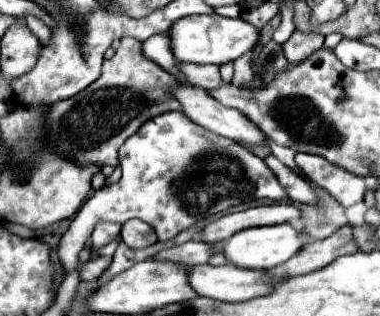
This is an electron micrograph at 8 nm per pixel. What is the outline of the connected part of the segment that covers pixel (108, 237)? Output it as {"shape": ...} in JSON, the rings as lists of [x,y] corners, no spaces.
{"shape":[[[100,221],[96,227],[94,227],[94,233],[90,237],[90,243],[94,247],[102,247],[102,245],[108,245],[110,241],[114,241],[118,235],[120,235],[120,223],[108,223],[108,221]]]}

